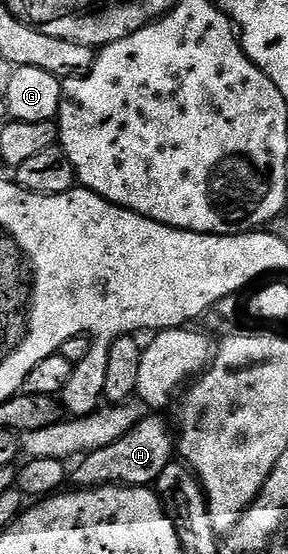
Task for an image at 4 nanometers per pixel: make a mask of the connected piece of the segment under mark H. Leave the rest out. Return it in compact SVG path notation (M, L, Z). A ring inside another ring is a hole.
M144 416L131 431L113 441L111 445L88 451L78 460L75 471L70 472L69 479L76 488L90 489L108 485L125 487L146 487L154 484L157 477L173 461L175 455L175 435L166 421L161 417Z

